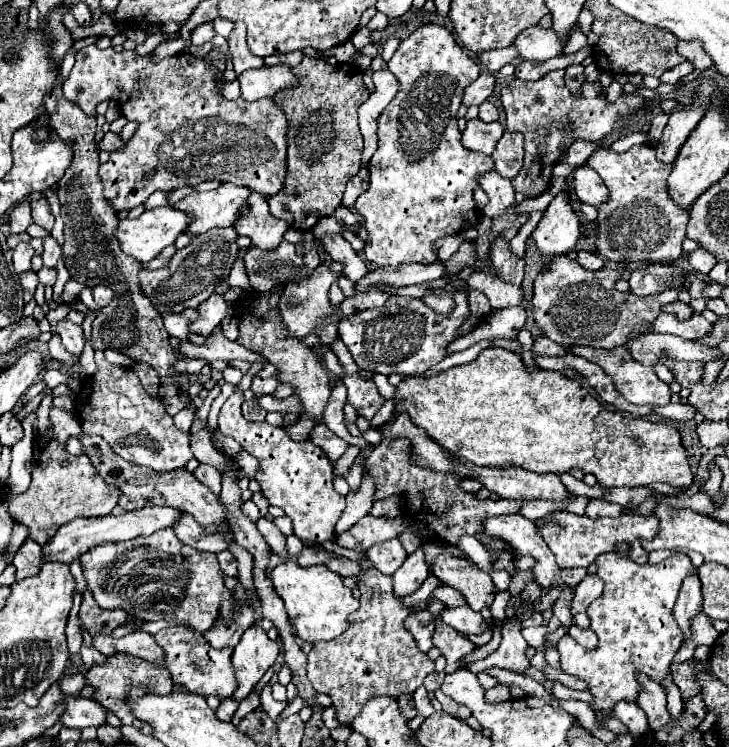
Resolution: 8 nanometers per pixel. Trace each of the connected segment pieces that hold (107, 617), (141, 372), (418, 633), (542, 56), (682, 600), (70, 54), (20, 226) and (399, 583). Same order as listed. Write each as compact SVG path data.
M86 589L80 607L80 621L82 629L88 629L90 635L96 635L96 633L112 633L116 627L132 621L132 617L122 609L112 609L112 611L100 609L92 597L92 591Z
M133 363L132 370L138 375L140 382L147 393L153 398L157 398L160 387L160 377L158 373L145 363Z
M428 611L412 613L404 621L404 627L416 639L418 647L424 653L428 653L432 649L432 635L434 635L434 619L432 619L432 613L428 613Z
M528 27L518 35L514 41L514 47L518 49L518 55L524 61L546 61L550 57L556 57L562 53L562 41L556 37L554 29L542 29L542 27Z
M694 571L684 579L678 599L676 599L676 605L674 605L674 619L678 621L686 639L690 639L690 617L694 617L700 611L702 611L700 579L698 579L698 573Z
M71 47L65 54L63 62L61 64L61 68L59 70L59 75L62 77L62 79L67 79L68 75L75 63L75 57L76 57L77 51Z
M28 201L20 203L20 205L12 211L12 215L8 217L8 221L10 221L10 231L12 231L12 233L24 233L26 227L34 223L34 219L32 219L32 215L30 215L30 203L28 203Z
M418 549L412 555L408 555L408 559L402 563L402 567L392 575L394 595L398 599L404 599L406 595L412 595L416 589L422 587L422 583L426 581L428 575L430 575L430 571L426 567L424 553L422 553L422 549Z

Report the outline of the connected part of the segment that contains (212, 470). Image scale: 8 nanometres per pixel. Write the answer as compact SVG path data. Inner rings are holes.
M200 465L196 471L194 471L196 479L200 483L204 483L206 487L210 487L210 491L214 495L220 493L220 471L216 467L210 467L210 465Z

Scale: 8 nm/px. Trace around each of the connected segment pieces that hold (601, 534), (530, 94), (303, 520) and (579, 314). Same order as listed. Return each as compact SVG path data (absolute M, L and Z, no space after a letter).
M552 511L546 517L534 521L538 533L542 535L542 539L546 541L546 545L552 549L552 553L556 555L556 563L560 565L560 569L568 569L568 567L588 567L590 563L594 563L594 559L600 553L606 551L614 551L616 543L626 541L630 545L630 559L638 565L646 563L646 553L640 545L640 537L644 539L652 539L656 529L658 529L658 521L654 515L650 517L640 517L640 515L620 515L616 519L610 517L602 517L602 519L590 519L586 515L574 515L568 511Z
M564 69L550 71L540 81L522 81L512 79L502 87L502 105L506 111L506 129L518 131L524 135L526 155L524 165L512 185L524 197L540 197L548 191L552 179L552 167L562 157L562 149L570 147L574 141L600 141L606 137L620 119L632 119L638 109L646 107L646 101L636 95L622 95L616 103L606 103L606 97L600 95L602 85L590 83L584 85L584 97L572 97L564 85Z
M234 393L228 397L218 415L218 429L224 437L232 437L242 445L244 451L254 455L260 463L256 473L256 481L262 485L264 497L270 505L284 509L284 513L294 523L294 535L310 541L326 541L334 537L334 525L340 519L346 503L344 497L338 495L332 487L332 463L324 455L324 451L310 441L298 443L292 441L282 427L272 427L268 423L252 423L240 413L242 393Z
M568 255L556 257L550 271L540 273L534 281L532 315L544 335L556 343L600 347L610 351L626 345L638 335L650 333L662 305L674 303L680 293L680 289L666 289L662 293L638 297L634 293L620 293L616 289L616 281L620 281L618 269L604 267L600 271L584 271L584 267Z

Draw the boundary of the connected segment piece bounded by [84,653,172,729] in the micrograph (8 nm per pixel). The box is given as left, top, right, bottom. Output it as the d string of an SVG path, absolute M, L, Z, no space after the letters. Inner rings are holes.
M128 653L110 655L104 665L90 667L84 677L86 677L86 685L94 687L92 699L96 703L100 703L102 707L110 709L124 725L132 725L136 729L140 729L144 723L142 721L136 721L136 717L132 717L132 713L128 713L128 705L124 701L124 693L128 691L128 685L130 683L136 683L136 685L152 685L152 689L156 689L156 693L170 693L170 689L172 689L172 677L170 677L170 673L168 673L168 669L164 665L152 665L150 661L132 657Z

